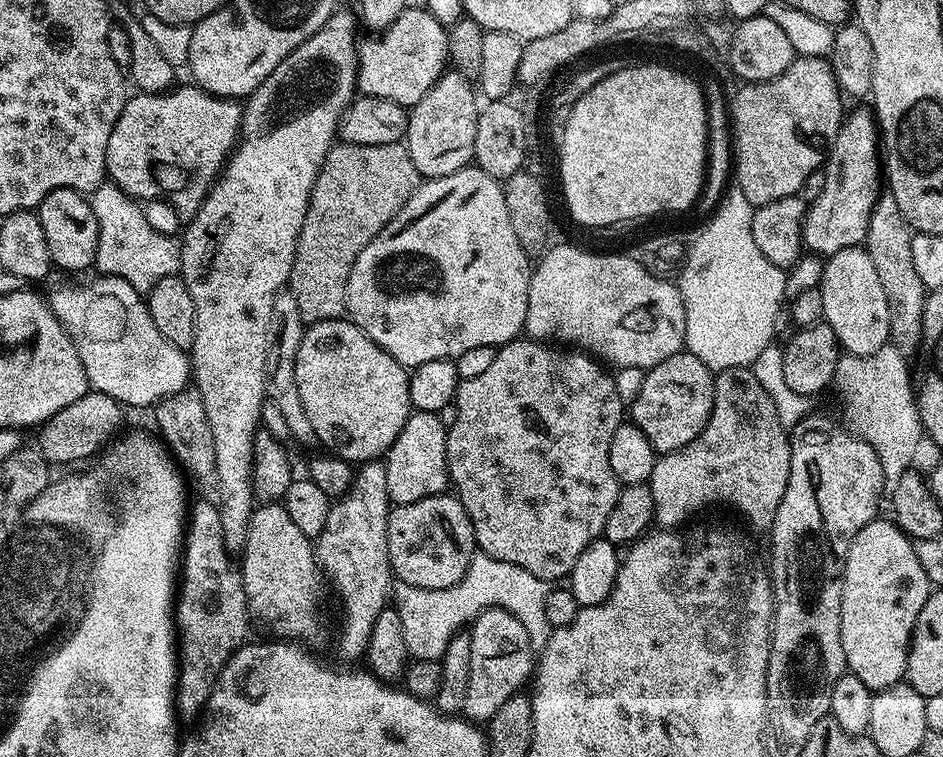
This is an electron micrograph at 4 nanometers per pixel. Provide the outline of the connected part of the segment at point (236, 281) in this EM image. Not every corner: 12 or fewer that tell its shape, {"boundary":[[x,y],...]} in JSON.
{"boundary":[[333,12],[252,91],[187,221],[222,534],[258,501],[276,296],[357,95]]}

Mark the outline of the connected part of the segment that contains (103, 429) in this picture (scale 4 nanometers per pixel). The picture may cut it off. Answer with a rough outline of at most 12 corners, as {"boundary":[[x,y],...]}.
{"boundary":[[90,390],[39,425],[52,466],[95,457],[125,405]]}

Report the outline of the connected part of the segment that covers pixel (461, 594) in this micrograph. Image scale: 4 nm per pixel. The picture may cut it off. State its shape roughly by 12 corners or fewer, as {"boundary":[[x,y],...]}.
{"boundary":[[473,556],[446,590],[397,583],[409,657],[439,660],[488,608],[514,614],[533,649],[554,631],[549,581]]}

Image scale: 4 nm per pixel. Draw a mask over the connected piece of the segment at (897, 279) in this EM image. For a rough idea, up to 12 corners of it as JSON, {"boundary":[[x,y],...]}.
{"boundary":[[881,191],[867,249],[889,302],[891,343],[919,349],[926,295],[894,194]]}

